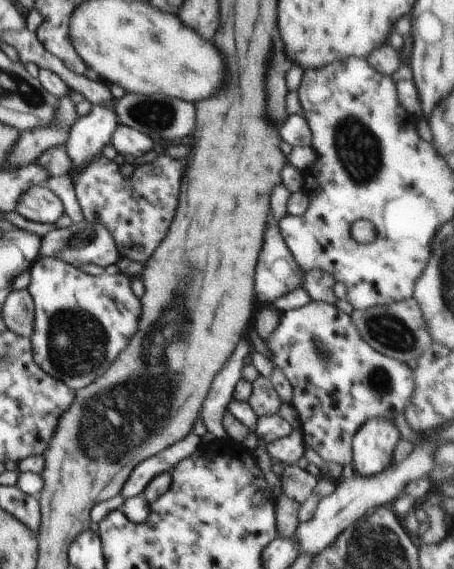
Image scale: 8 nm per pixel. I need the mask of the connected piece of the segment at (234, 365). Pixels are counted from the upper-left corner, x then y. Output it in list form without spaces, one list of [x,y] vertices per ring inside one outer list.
[[[248,332],[242,335],[234,353],[226,361],[226,365],[218,371],[214,377],[210,391],[203,401],[199,417],[202,419],[208,432],[216,438],[229,439],[229,435],[223,426],[224,413],[232,401],[234,388],[243,378],[244,357],[250,353],[253,343],[250,341]]]

